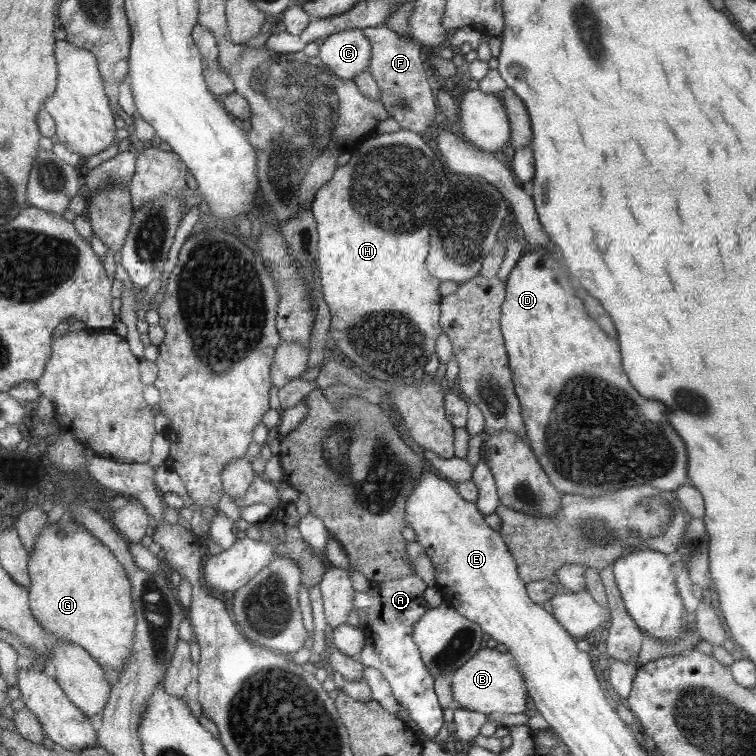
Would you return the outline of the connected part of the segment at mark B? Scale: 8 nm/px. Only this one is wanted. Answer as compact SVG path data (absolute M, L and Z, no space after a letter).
M483 645L475 656L449 677L454 705L464 710L490 715L491 712L521 714L525 710L525 682L515 668L515 659L507 652L501 653Z

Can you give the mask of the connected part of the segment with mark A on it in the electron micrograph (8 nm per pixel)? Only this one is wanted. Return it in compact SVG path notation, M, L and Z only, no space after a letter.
M409 575L388 581L370 581L366 592L355 591L353 603L355 609L367 608L367 623L364 629L365 644L356 659L364 668L379 670L381 677L389 683L390 690L407 714L407 717L419 728L427 739L437 735L441 728L441 706L433 694L433 678L429 674L419 648L412 638L413 625L424 616L428 609L423 599L423 590L427 585L417 575Z

